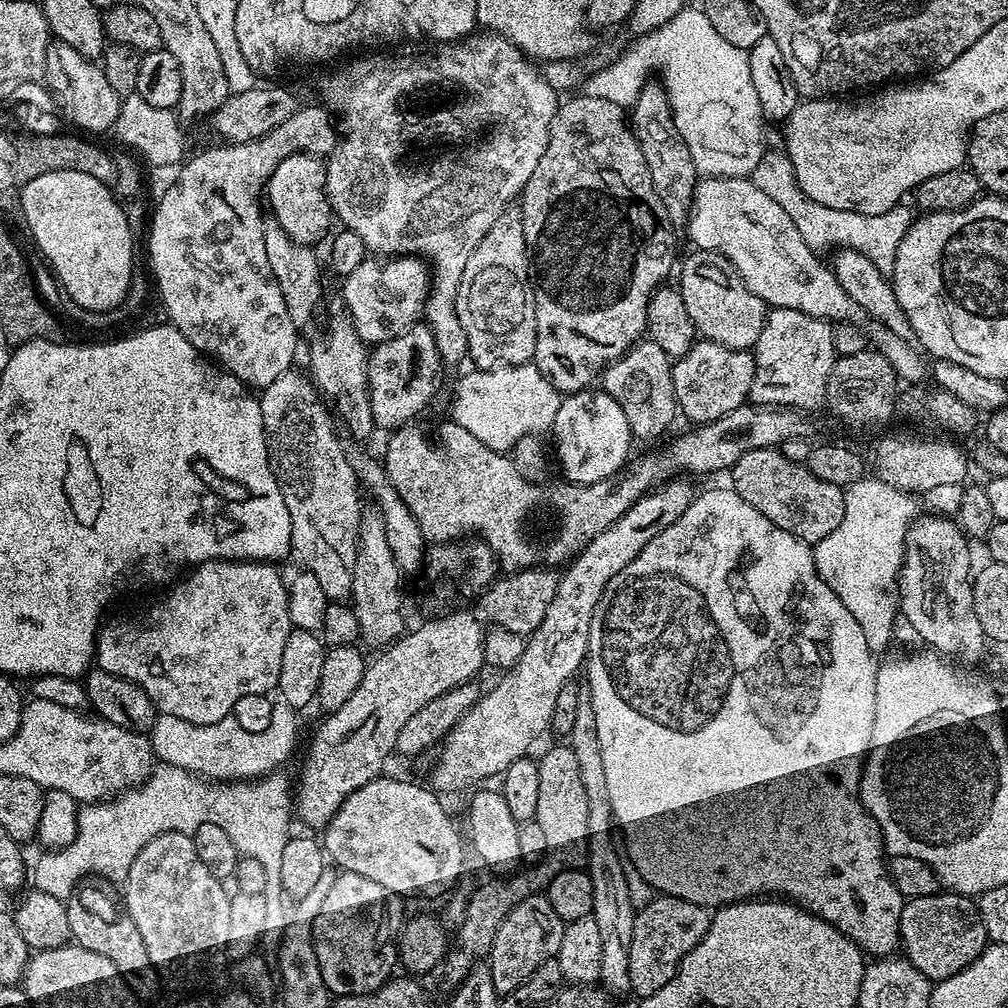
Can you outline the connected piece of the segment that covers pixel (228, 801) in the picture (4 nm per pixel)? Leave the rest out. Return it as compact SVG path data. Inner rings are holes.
M161 763L159 766L153 767L150 775L135 788L128 789L127 792L121 792L115 798L109 798L102 800L94 804L84 804L79 809L77 814L77 834L73 841L66 845L64 848L58 848L55 850L45 851L44 857L36 864L36 869L31 869L30 876L36 879L34 884L35 891L45 892L46 894L54 894L54 898L59 900L67 901L68 897L72 895L72 892L85 878L96 878L92 876L101 876L104 880L118 880L118 882L124 882L127 875L130 874L130 868L132 867L134 860L138 857L138 852L142 850L144 846L152 838L157 838L158 835L166 831L178 831L191 834L194 830L198 830L198 826L202 826L202 822L214 822L214 826L220 826L221 824L232 824L232 828L236 828L236 842L234 846L240 844L238 851L244 848L244 851L240 853L241 856L249 856L254 858L266 869L266 874L270 878L279 877L280 871L282 870L282 854L284 853L286 842L290 839L290 831L288 827L291 826L292 820L294 824L294 792L290 787L288 788L288 780L283 776L283 771L277 770L270 772L266 776L259 777L255 780L238 780L235 782L209 782L207 779L201 778L196 775L195 772L187 772L182 770L178 766L173 764ZM240 796L252 796L252 812L248 812L248 820L244 820L244 812L240 812Z

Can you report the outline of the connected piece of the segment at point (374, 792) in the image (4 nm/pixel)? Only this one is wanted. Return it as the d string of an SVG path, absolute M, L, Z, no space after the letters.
M384 774L381 775L379 780L366 782L366 786L362 786L362 790L354 790L354 794L350 794L350 798L346 798L346 802L342 802L338 814L334 814L334 818L322 832L322 843L327 859L331 863L333 860L338 866L337 869L362 874L373 882L386 886L386 890L390 894L395 894L401 898L407 898L407 896L440 896L464 872L464 848L466 852L466 844L462 839L461 829L460 832L456 829L455 822L448 817L447 810L440 805L441 797L431 787L425 786L423 788L420 784L411 784L408 780L395 780L394 777L388 775Z

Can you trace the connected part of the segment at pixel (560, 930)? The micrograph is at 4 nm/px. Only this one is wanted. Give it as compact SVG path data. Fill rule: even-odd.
M544 894L518 902L518 906L506 914L502 926L498 926L498 934L494 934L494 946L486 960L490 978L494 978L494 990L501 998L518 990L518 986L522 986L522 982L526 982L526 978L530 978L530 974L542 966L542 962L555 960L558 946L562 946L565 923L558 918L558 914L554 914L554 906L550 906Z

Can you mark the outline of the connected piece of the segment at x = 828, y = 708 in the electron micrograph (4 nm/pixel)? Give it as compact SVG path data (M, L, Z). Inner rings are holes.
M731 487L714 488L693 499L691 506L683 512L682 517L677 522L672 523L662 530L656 538L639 552L638 558L630 562L619 571L607 583L606 590L603 591L602 598L596 607L596 613L590 626L590 642L588 644L588 657L586 659L586 673L588 672L588 681L586 687L592 694L592 704L595 721L597 722L598 745L601 746L603 769L606 772L607 789L610 790L610 806L612 807L612 819L615 827L624 835L624 844L626 855L632 859L634 866L638 866L638 874L650 882L650 886L657 893L674 898L689 900L695 904L700 904L709 910L719 909L725 904L734 904L741 900L751 900L759 897L761 894L775 894L791 903L798 904L805 908L807 912L813 912L818 918L830 922L846 938L850 938L860 947L861 952L872 958L888 958L893 955L892 952L901 947L900 942L900 915L904 909L905 897L900 895L899 890L894 886L894 882L888 873L888 865L885 860L886 849L884 839L880 836L880 828L874 822L874 818L864 809L864 804L860 801L860 778L859 775L864 767L865 757L868 750L850 750L850 748L788 748L788 740L780 740L780 732L868 732L874 734L874 698L876 697L876 669L877 661L866 646L866 634L862 634L862 626L858 626L857 620L853 615L848 614L846 606L838 602L834 590L822 582L822 578L816 569L816 563L812 557L812 548L805 544L803 540L794 538L794 534L786 534L770 518L758 514L750 502L746 502L739 494L733 492Z

